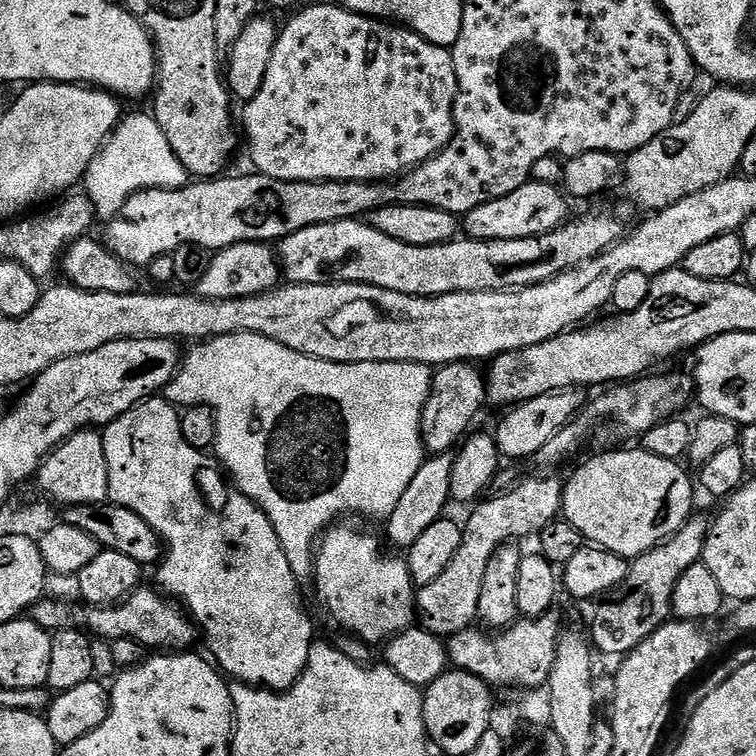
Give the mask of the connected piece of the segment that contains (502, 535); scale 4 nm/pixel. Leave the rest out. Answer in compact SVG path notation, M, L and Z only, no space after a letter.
M528 476L509 492L504 492L493 500L485 499L475 509L477 512L469 518L468 524L463 525L464 544L458 554L454 554L454 562L450 562L446 574L423 585L416 595L418 616L423 627L441 638L473 627L480 614L482 582L486 582L486 570L496 557L496 551L513 542L520 542L516 540L523 536L539 537L540 532L561 515L565 485L565 481L560 481L556 476Z

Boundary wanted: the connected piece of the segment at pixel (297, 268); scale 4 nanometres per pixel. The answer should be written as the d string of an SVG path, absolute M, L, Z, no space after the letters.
M584 216L581 220L574 220L553 232L534 238L457 238L449 244L434 246L410 246L406 242L398 242L390 238L390 234L382 234L382 230L360 218L339 220L318 226L306 226L306 230L290 234L285 240L279 241L278 255L283 275L293 284L369 284L375 288L385 288L411 296L445 296L455 292L506 292L546 284L549 280L580 267L581 264L589 264L625 239L626 231L624 232L623 226L612 216Z

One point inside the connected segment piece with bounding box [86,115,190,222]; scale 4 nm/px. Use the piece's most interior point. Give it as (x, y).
(138, 156)

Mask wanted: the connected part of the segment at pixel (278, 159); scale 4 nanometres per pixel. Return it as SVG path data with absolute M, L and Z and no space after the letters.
M339 3L332 4L316 4L313 8L306 8L302 12L297 11L292 21L285 28L281 29L277 37L276 44L272 47L272 57L270 58L270 66L264 75L263 86L258 94L250 101L247 101L244 112L244 124L248 130L248 144L252 147L252 160L256 163L255 171L261 176L269 176L275 180L282 182L306 182L307 184L325 184L327 180L359 180L361 182L385 182L391 176L399 177L401 174L407 173L409 170L419 168L420 165L437 156L443 148L447 148L452 143L452 137L456 134L456 94L458 92L458 78L454 70L454 62L452 61L452 53L449 49L442 46L434 46L430 42L426 42L426 38L422 38L417 32L410 28L397 26L392 22L383 20L374 20L371 16L359 16L357 12L352 12L348 8L340 7Z

